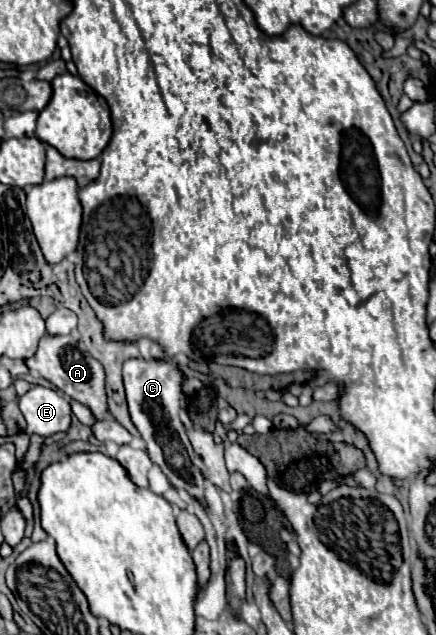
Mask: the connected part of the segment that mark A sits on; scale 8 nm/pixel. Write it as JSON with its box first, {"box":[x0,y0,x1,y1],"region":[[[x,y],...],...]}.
{"box":[26,334,132,444],"region":[[[72,334],[68,336],[44,336],[38,344],[36,354],[26,360],[26,366],[30,368],[30,372],[38,372],[42,378],[46,378],[48,382],[52,382],[58,390],[62,390],[64,394],[68,394],[70,398],[78,400],[80,404],[88,406],[90,412],[94,414],[94,424],[92,424],[92,434],[100,440],[100,442],[116,442],[116,444],[130,444],[132,436],[130,432],[120,426],[114,418],[110,418],[108,412],[108,394],[106,394],[106,374],[104,374],[104,366],[92,358],[86,350],[82,352],[80,348],[80,340]]]}

